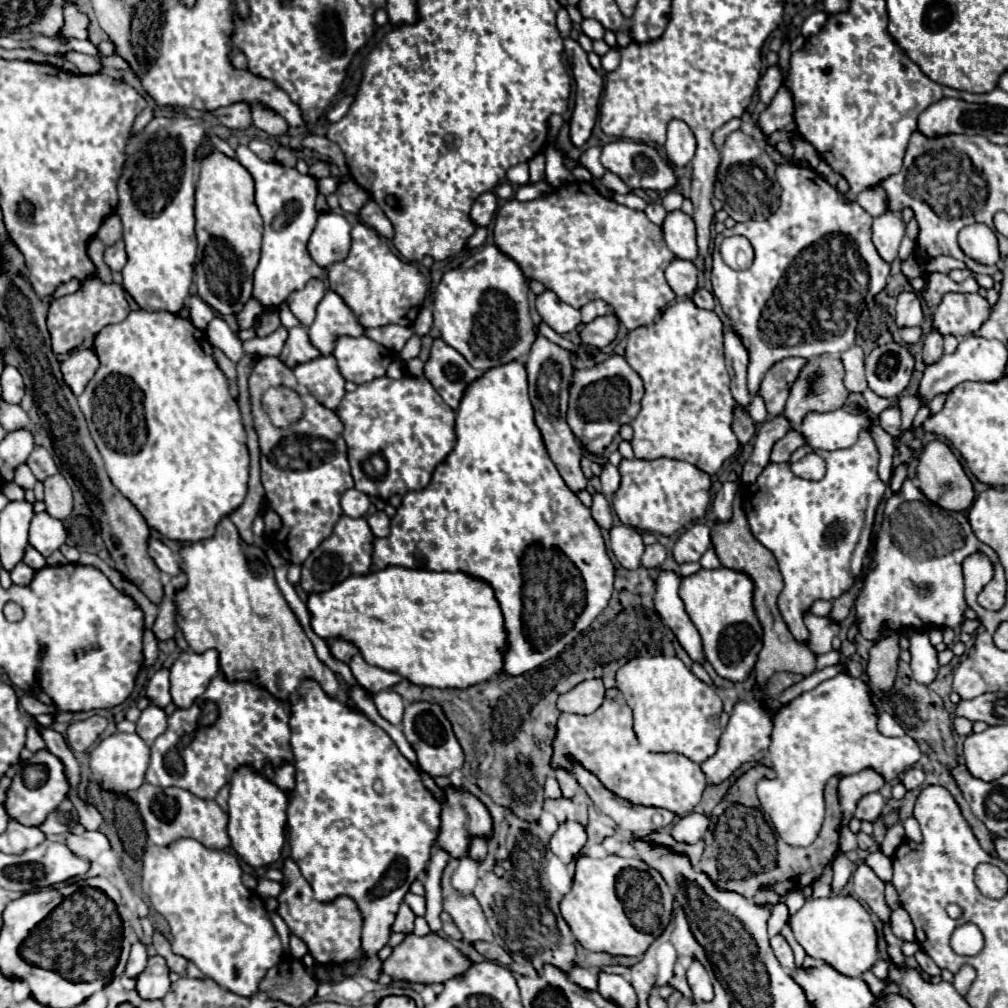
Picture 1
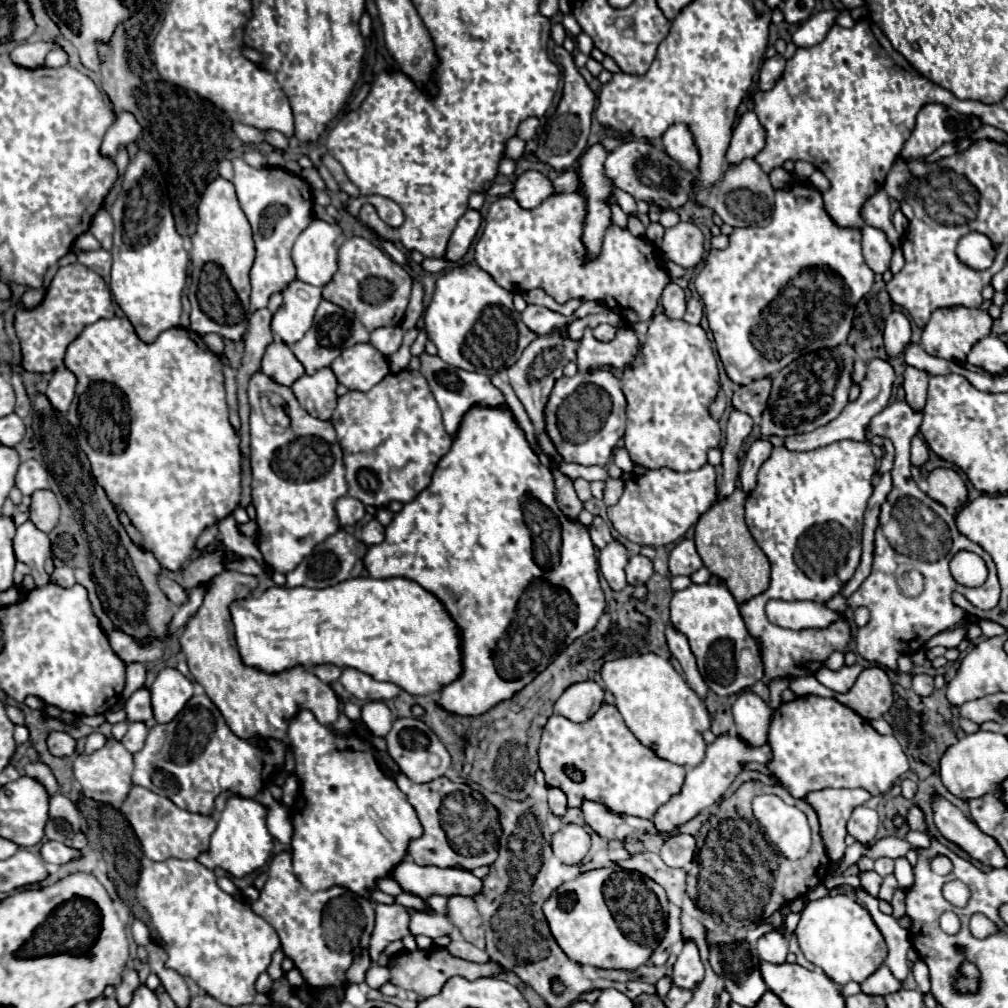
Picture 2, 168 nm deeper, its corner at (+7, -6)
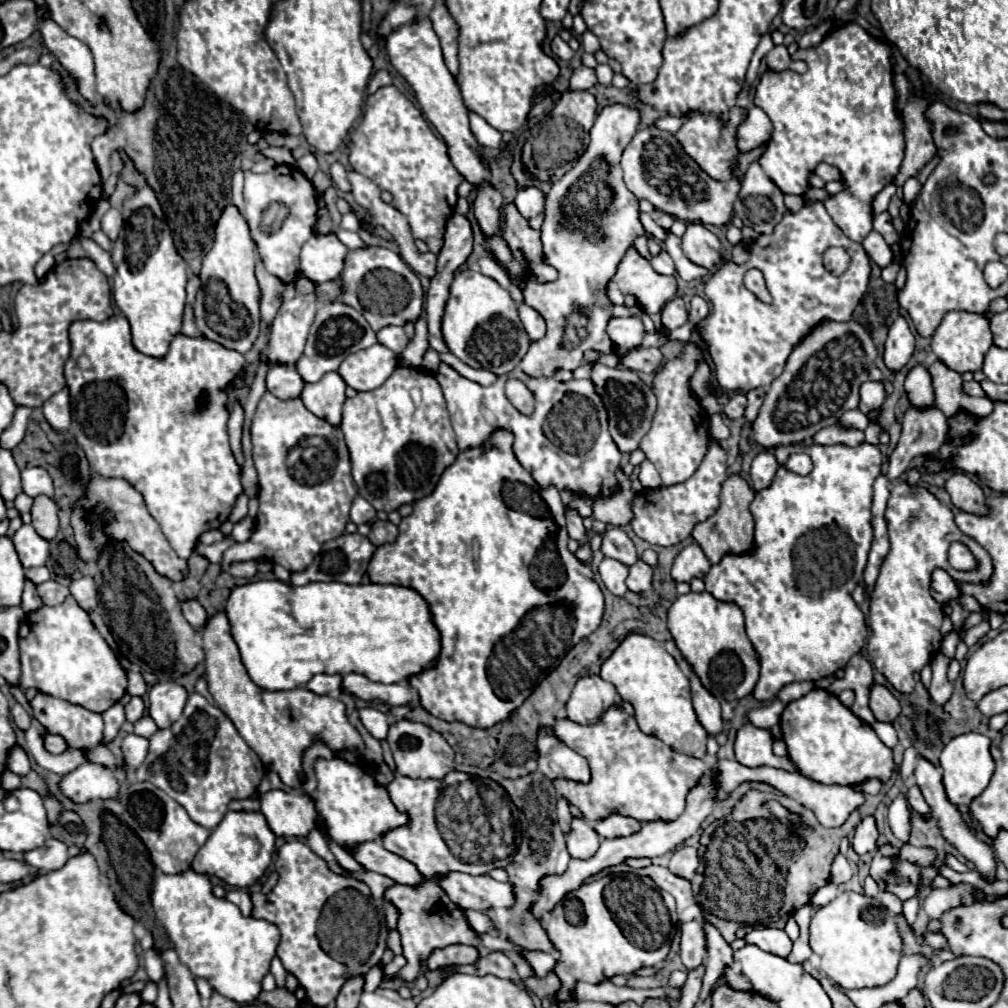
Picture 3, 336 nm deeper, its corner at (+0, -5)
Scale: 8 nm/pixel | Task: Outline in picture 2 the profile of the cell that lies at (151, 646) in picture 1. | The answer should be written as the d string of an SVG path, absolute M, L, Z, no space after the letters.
M129 664L127 666L127 682L123 690L123 698L129 698L135 690L143 688L145 684L145 666L143 664Z

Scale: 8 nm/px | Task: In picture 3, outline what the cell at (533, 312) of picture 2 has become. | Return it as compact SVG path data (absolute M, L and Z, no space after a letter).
M520 303L518 311L520 311L520 319L522 319L522 323L524 323L526 333L530 335L530 339L532 341L542 339L546 335L546 321L544 321L544 317L536 309L532 309L530 305L526 305L526 303Z

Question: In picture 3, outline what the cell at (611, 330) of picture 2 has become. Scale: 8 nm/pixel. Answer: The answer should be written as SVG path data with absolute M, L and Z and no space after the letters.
M612 317L608 321L608 337L620 349L632 349L642 343L644 327L638 317Z

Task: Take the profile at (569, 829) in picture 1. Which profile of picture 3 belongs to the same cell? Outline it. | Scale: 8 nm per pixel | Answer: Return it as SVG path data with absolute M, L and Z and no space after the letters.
M574 819L572 829L566 835L566 849L570 857L588 859L598 851L598 847L600 847L598 833L584 819Z

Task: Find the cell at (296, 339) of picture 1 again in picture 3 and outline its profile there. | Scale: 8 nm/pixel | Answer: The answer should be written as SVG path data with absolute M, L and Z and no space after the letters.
M274 363L266 375L266 387L270 393L282 399L300 397L304 379L298 375L294 365L288 363Z

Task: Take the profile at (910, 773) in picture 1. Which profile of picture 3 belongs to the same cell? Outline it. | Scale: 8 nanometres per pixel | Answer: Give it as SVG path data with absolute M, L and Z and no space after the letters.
M910 785L910 789L908 789L908 803L910 803L910 807L914 811L918 811L922 815L930 815L930 807L926 805L926 801L924 801L918 785Z

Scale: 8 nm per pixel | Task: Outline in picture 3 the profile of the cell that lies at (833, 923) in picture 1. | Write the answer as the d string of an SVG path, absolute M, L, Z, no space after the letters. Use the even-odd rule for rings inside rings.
M844 891L828 905L814 909L810 921L810 947L820 957L820 969L842 989L862 989L888 983L896 975L902 957L902 939L894 915L876 905L874 899ZM874 907L874 919L866 919L866 909Z

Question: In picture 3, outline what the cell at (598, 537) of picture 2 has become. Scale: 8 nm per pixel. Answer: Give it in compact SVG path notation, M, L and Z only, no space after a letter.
M610 527L610 529L606 529L602 533L602 547L600 547L600 551L606 557L622 561L624 565L634 565L636 559L638 559L634 543L630 541L630 537L620 527Z

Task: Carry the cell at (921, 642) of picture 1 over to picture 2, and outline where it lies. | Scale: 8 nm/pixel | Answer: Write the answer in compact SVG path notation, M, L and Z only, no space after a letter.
M915 674L913 676L913 690L919 694L919 696L931 696L935 686L933 686L933 676L927 676L927 674Z

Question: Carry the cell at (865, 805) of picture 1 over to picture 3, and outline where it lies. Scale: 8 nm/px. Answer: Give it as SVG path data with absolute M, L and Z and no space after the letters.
M866 815L860 825L856 827L854 839L852 839L852 847L858 855L864 855L872 849L876 849L876 839L878 839L878 827L876 827L876 819L872 815Z

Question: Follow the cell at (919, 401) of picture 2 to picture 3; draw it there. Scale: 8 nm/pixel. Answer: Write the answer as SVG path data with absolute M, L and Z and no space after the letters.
M910 405L904 413L902 435L898 447L890 455L888 465L888 481L896 483L896 479L908 469L910 461L916 455L936 453L946 439L946 417L940 409L932 407L914 407Z

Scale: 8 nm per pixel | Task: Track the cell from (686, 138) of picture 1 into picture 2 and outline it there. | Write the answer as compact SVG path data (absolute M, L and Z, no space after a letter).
M673 124L663 134L663 146L667 154L677 160L683 168L697 172L699 170L699 150L695 146L693 134L685 124Z

